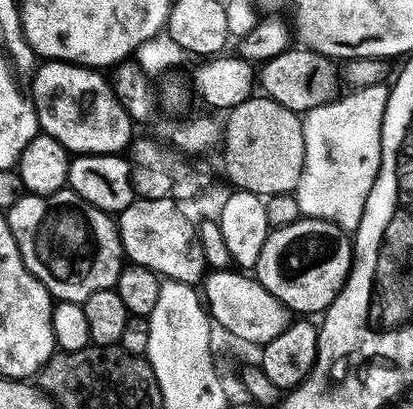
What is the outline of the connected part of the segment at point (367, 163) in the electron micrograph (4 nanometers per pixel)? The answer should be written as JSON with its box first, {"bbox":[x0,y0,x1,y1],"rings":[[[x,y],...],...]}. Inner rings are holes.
{"bbox":[294,83,388,233],"rings":[[[387,83],[372,84],[303,113],[304,173],[294,193],[301,217],[329,220],[344,232],[355,233],[380,169],[380,127],[388,89]]]}

